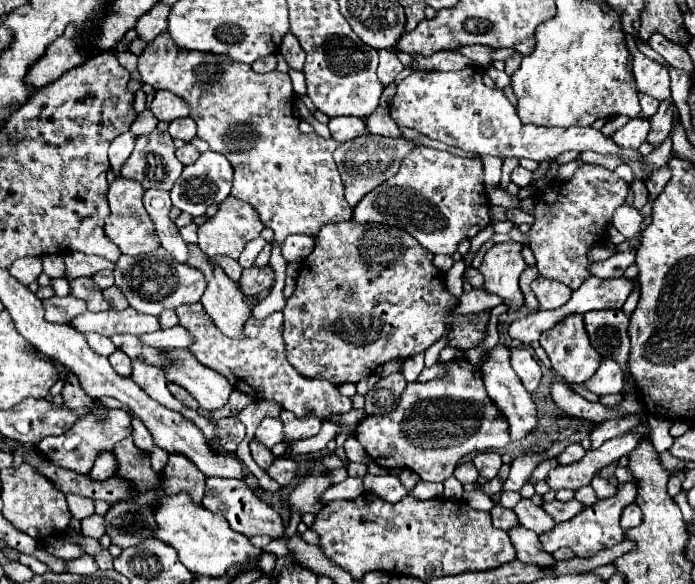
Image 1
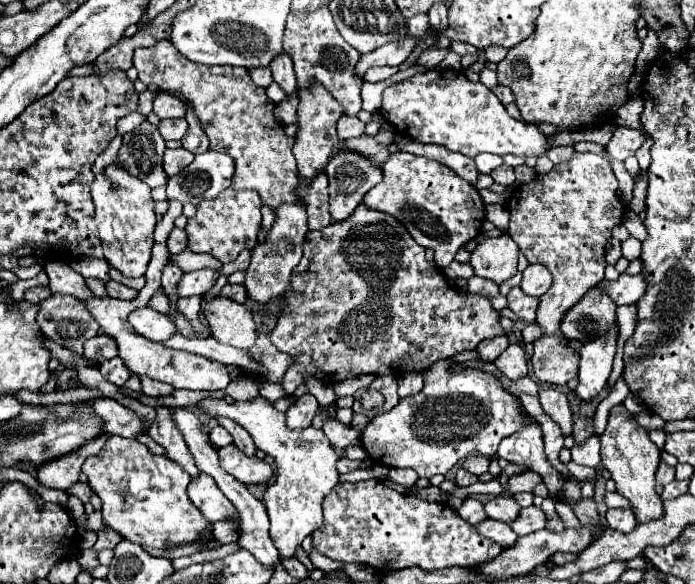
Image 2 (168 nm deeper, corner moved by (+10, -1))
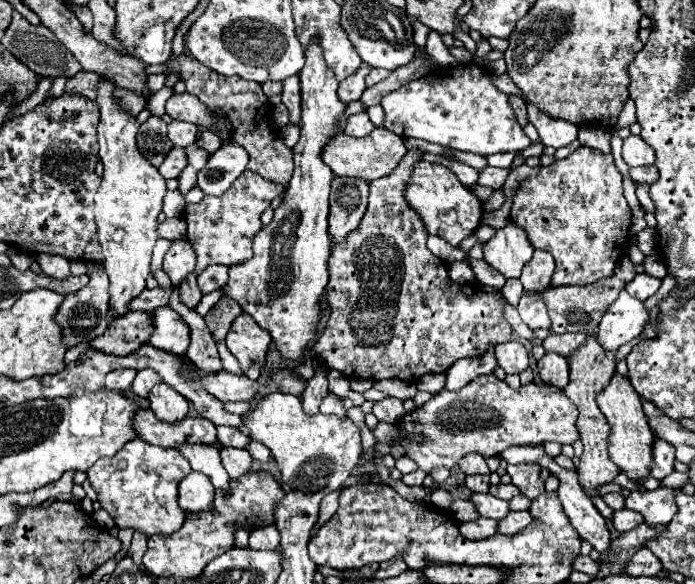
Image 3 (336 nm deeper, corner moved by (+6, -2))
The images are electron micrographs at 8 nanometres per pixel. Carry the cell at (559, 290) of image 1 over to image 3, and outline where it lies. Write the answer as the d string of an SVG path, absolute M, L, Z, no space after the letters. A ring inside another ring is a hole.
M535 251L529 263L525 263L523 273L521 273L521 283L525 291L535 291L541 293L551 285L551 275L555 269L555 261L549 255L549 251Z

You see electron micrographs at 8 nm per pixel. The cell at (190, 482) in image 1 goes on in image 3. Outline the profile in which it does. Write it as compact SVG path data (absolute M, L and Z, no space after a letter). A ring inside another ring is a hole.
M165 381L157 383L157 387L153 387L149 391L147 399L151 403L151 411L161 421L175 423L175 421L185 419L185 415L187 415L189 401L183 395L179 395L177 391L173 391Z

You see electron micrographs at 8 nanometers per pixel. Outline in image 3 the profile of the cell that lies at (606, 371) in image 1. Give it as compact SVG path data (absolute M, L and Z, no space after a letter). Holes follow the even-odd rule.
M621 291L599 323L599 343L605 351L615 351L623 343L635 339L645 329L649 319L651 317L643 301L633 299L627 291Z

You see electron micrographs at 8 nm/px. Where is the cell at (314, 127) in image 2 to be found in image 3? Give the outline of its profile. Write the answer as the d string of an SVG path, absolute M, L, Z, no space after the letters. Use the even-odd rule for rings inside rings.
M309 43L305 49L307 63L299 73L301 79L301 137L293 147L295 171L283 203L275 209L275 217L253 239L253 257L245 263L229 267L229 281L223 285L223 297L235 299L243 313L251 315L257 325L271 333L277 351L285 361L303 363L305 349L315 341L319 325L319 301L327 287L327 259L331 255L331 237L327 233L329 189L333 173L321 161L325 143L339 133L337 117L345 105L337 97L333 71L323 59L319 43Z

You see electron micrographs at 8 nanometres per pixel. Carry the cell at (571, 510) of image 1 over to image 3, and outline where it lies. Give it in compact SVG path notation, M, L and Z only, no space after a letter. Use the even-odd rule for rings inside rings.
M511 511L505 519L499 521L499 533L503 535L515 535L521 529L525 529L531 523L531 515L529 511Z

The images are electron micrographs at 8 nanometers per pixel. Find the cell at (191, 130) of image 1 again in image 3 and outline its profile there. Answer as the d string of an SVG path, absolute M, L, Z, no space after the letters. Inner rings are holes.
M173 121L169 125L169 139L173 141L173 145L179 147L187 147L191 143L197 141L199 135L199 127L193 123L185 123L185 121Z

